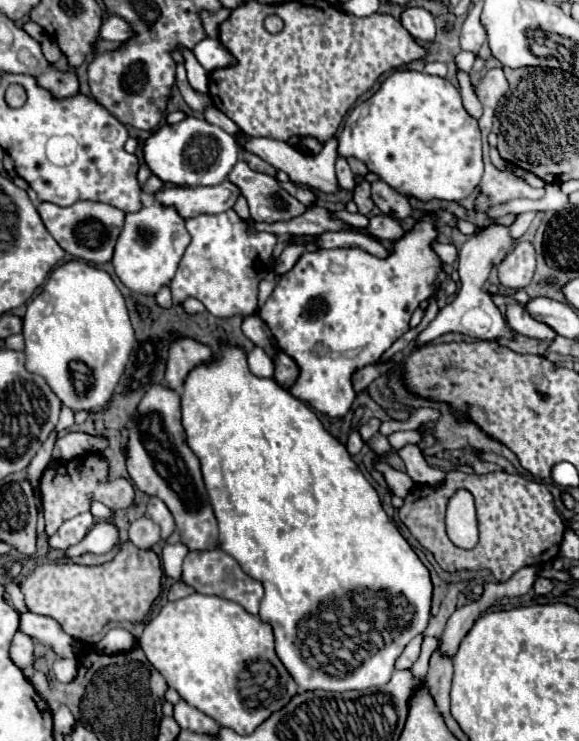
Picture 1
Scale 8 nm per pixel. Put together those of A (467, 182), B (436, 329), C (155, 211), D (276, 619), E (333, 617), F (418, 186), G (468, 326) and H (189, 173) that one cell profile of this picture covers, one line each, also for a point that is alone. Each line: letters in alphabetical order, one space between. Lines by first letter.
A F
B G
C
D E
H

